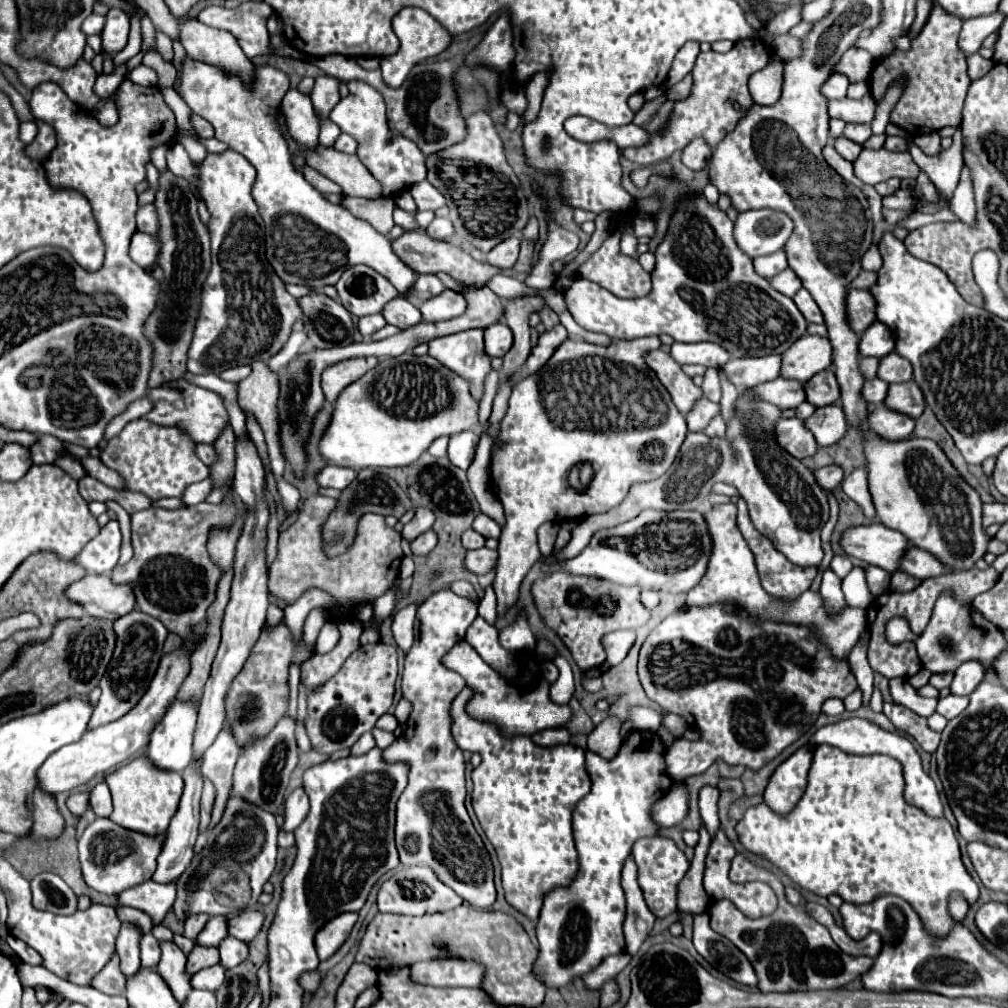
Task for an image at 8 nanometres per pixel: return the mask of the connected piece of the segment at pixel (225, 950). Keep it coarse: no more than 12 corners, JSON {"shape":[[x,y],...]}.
{"shape":[[225,937],[219,945],[221,965],[231,969],[245,961],[247,943]]}

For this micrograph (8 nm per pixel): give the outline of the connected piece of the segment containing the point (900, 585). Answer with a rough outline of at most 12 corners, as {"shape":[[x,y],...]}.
{"shape":[[893,573],[891,589],[897,593],[913,591],[921,585],[919,579]]}

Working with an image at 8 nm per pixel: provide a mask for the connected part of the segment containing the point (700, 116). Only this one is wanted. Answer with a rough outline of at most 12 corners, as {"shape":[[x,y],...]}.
{"shape":[[757,37],[699,53],[693,91],[667,129],[621,155],[669,159],[693,139],[709,147],[735,127],[751,73],[767,65]]}

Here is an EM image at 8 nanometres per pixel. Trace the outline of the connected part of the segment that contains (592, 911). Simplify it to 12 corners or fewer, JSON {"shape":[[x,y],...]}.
{"shape":[[665,745],[587,749],[579,873],[545,897],[533,971],[563,989],[623,953],[621,869],[673,785]]}

